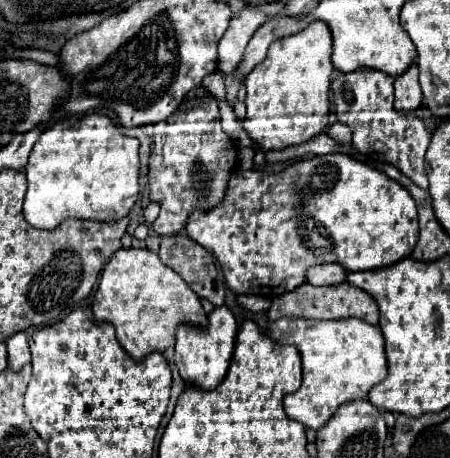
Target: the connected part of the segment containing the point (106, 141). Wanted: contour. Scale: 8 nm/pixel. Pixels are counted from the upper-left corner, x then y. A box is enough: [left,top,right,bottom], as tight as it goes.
[23,114,139,230]

